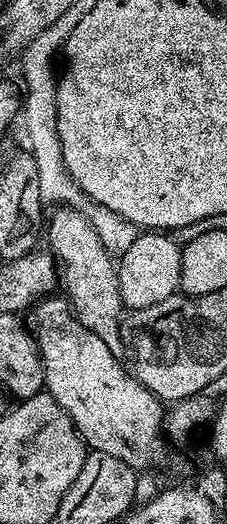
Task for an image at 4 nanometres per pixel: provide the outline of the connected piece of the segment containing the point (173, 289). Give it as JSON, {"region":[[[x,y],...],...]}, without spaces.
{"region":[[[156,229],[141,233],[131,247],[119,257],[117,276],[119,277],[119,293],[122,304],[129,311],[145,310],[149,305],[178,294],[181,286],[181,248],[174,236]]]}

